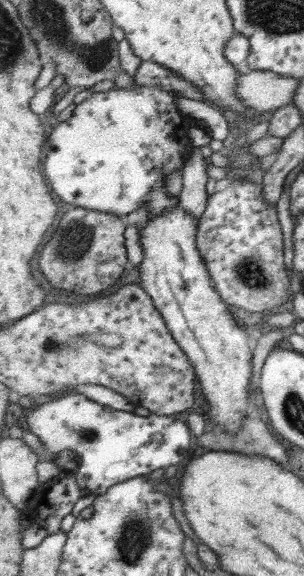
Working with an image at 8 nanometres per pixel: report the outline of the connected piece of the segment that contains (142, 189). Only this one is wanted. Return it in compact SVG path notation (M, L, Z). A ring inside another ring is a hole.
M136 84L135 90L122 90L114 86L107 92L98 92L92 94L89 90L79 92L78 96L74 98L74 102L77 106L70 118L66 121L60 122L52 132L50 132L46 144L46 156L47 163L44 164L44 172L48 175L48 183L52 184L53 191L56 192L58 198L64 203L75 204L78 207L84 207L95 211L110 212L117 214L130 214L134 212L142 202L146 202L149 210L149 217L156 217L160 215L162 211L172 211L172 207L180 205L180 198L174 196L174 194L168 194L168 175L172 172L176 172L180 169L184 170L186 163L190 155L192 154L192 144L190 138L190 127L192 123L196 121L194 118L188 117L188 115L182 114L178 109L176 99L180 96L178 94L165 92L163 89L155 87L142 87Z

